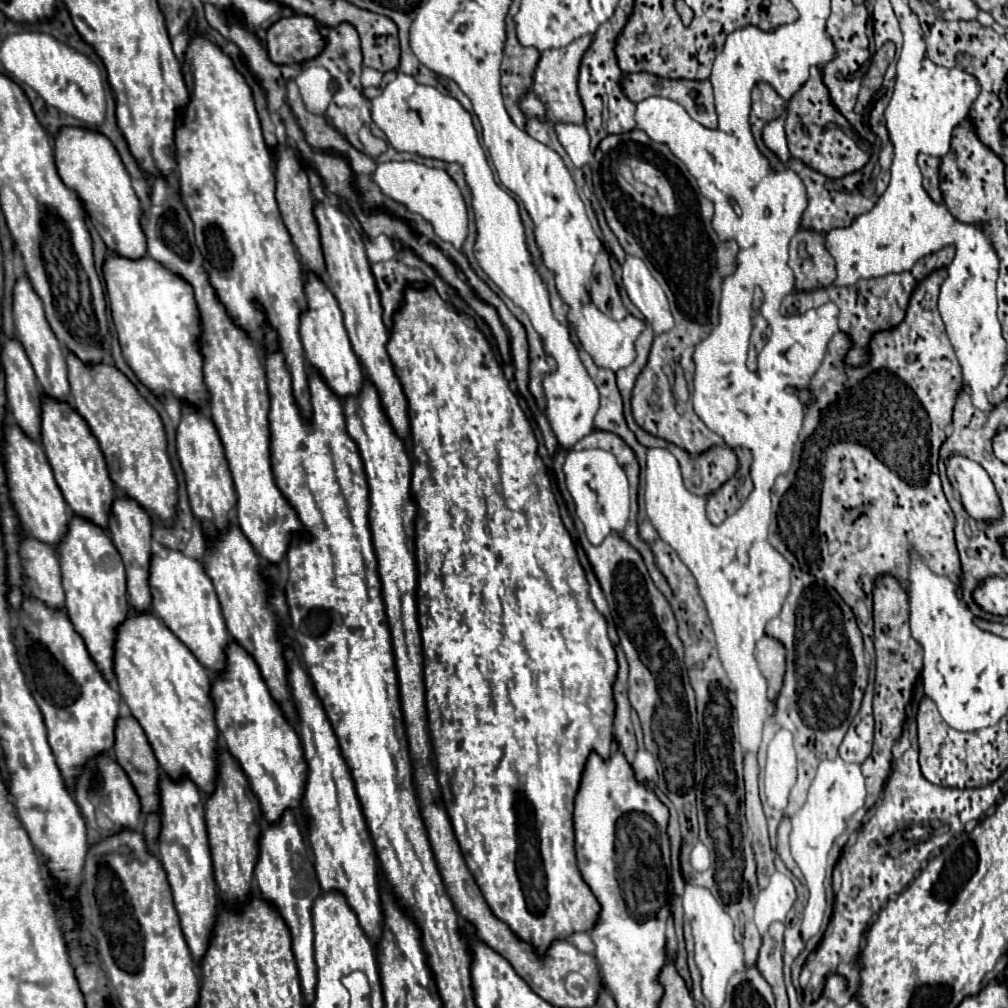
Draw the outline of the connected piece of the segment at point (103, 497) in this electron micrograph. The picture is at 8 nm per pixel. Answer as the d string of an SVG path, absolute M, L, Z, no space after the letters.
M46 399L42 405L42 445L52 465L56 483L72 513L82 513L82 517L90 517L94 525L102 525L102 529L108 529L116 489L108 477L106 461L98 447L98 441L90 433L86 421L68 403Z

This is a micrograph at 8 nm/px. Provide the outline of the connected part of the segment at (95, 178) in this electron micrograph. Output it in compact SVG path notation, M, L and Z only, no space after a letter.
M62 127L54 139L54 157L58 175L66 187L74 189L94 221L108 251L116 257L146 257L146 235L142 233L142 207L132 189L130 175L120 161L114 145L98 131L80 127Z

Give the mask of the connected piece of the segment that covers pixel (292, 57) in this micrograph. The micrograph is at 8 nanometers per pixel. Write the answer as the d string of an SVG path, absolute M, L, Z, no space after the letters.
M292 15L276 21L266 35L270 61L276 65L298 65L314 59L324 47L316 21L306 15Z

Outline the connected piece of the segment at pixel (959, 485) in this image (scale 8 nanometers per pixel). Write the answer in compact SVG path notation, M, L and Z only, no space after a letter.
M954 455L946 461L946 473L952 487L960 493L964 509L976 521L994 521L1000 517L1000 501L988 473L976 461Z

